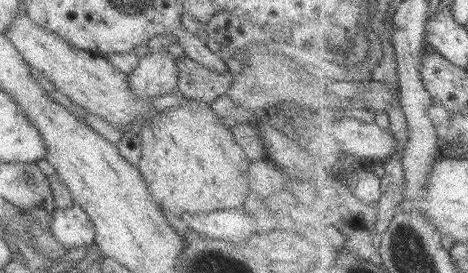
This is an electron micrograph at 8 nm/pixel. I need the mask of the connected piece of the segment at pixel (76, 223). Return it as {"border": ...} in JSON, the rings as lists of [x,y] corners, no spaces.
{"border":[[[77,204],[56,208],[50,221],[51,235],[66,249],[83,246],[87,249],[94,243],[94,227],[89,216]]]}

